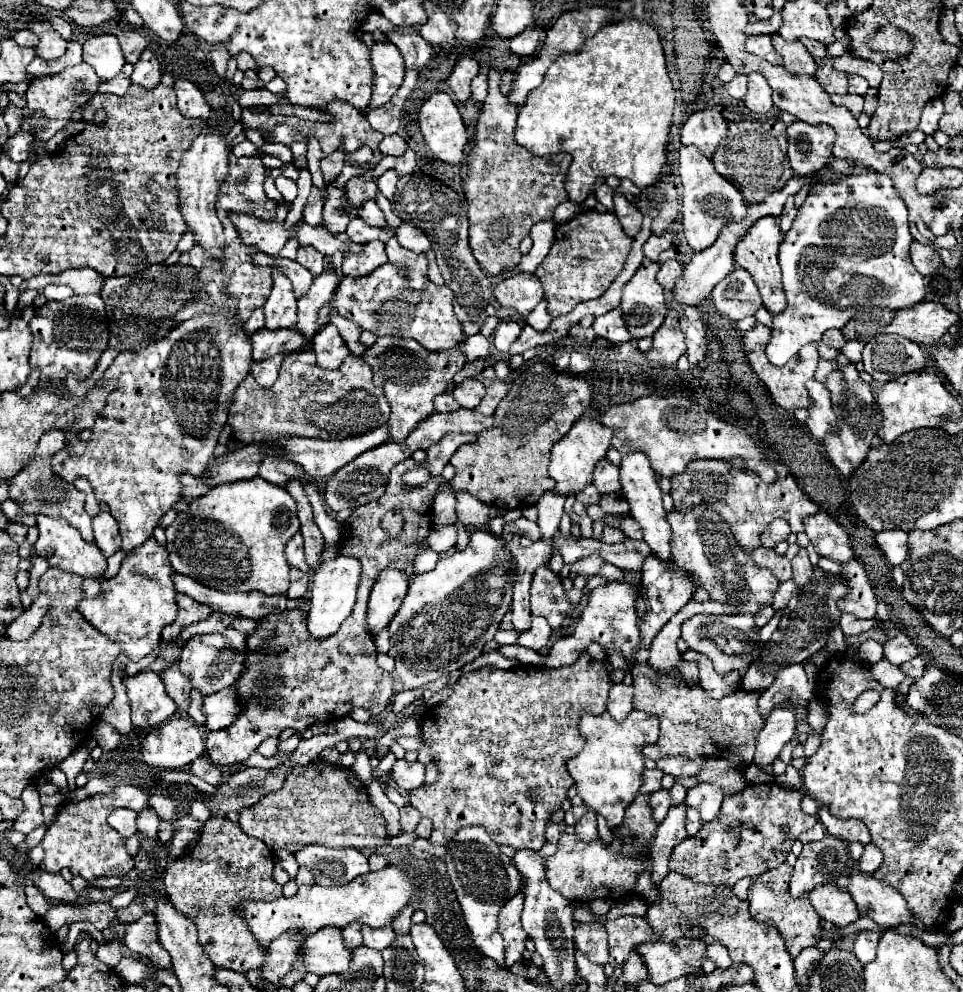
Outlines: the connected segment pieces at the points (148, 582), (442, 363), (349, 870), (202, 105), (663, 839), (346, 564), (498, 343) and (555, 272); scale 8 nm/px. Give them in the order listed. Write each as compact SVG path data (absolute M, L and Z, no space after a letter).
M148 539L122 561L114 577L100 583L100 593L94 599L78 603L78 611L94 629L116 641L126 657L140 661L158 647L162 629L176 619L176 589L170 575L172 565L168 561L168 551L154 539Z
M378 337L378 341L366 349L362 359L372 367L376 385L386 391L392 405L392 415L388 419L392 441L406 439L420 421L432 415L434 397L446 391L456 371L460 371L460 367L466 363L460 347L452 347L448 351L428 351L420 343L404 337Z
M308 845L302 851L294 853L300 867L306 867L314 875L314 883L330 887L330 885L344 885L350 879L368 873L368 859L358 849L330 849L324 845Z
M178 79L174 83L176 99L178 99L178 111L190 119L208 119L210 117L210 105L206 103L200 89L190 83L188 79Z
M678 805L672 807L668 811L668 817L658 825L652 847L650 847L650 855L652 855L652 883L660 883L666 875L668 875L668 859L672 855L672 849L686 839L686 823L684 823L684 813L686 813L686 805Z
M338 555L332 561L324 561L312 577L310 587L310 611L306 617L306 627L312 639L326 639L340 629L340 623L352 613L356 601L356 589L360 581L360 561L354 557Z
M502 321L496 331L494 331L494 347L500 351L500 353L508 353L510 345L516 341L516 337L520 335L522 327L516 323L516 321Z
M594 209L582 211L574 219L558 225L554 245L534 273L544 285L544 299L548 301L550 315L566 315L578 303L602 297L620 275L630 247L632 239L624 233L614 213L598 213Z

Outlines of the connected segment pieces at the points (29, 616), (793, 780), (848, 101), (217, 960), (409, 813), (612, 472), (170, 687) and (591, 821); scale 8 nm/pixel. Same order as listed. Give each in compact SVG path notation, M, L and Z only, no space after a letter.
M38 595L30 609L26 609L8 629L6 629L6 637L10 635L10 639L14 641L26 641L28 637L32 637L32 633L36 631L36 627L40 627L40 621L44 617L44 613L48 613L48 599L46 595Z
M788 765L786 773L780 775L780 777L776 779L776 783L782 785L782 787L786 787L786 789L798 789L798 791L802 789L802 777L800 777L800 773L798 773L792 765Z
M832 95L830 99L832 99L832 103L846 107L852 115L860 115L862 113L864 99L860 95Z
M212 817L204 823L200 831L200 841L186 849L178 861L174 861L166 871L164 871L164 889L170 899L170 903L176 907L176 911L188 915L196 927L198 927L198 941L204 947L204 953L212 959L216 967L222 969L232 969L238 973L246 973L250 969L260 969L260 965L266 959L266 949L262 949L254 935L248 931L248 925L242 917L234 913L236 905L242 899L248 901L274 901L276 897L282 897L282 887L274 883L272 879L272 851L254 837L248 837L236 823L232 823L226 817Z
M406 805L400 809L400 825L402 825L402 831L414 831L416 825L420 823L422 815L412 807L412 805Z
M602 459L596 469L594 469L594 485L600 493L610 493L610 491L620 491L620 481L618 481L618 467L614 467L610 461Z
M172 663L168 669L162 671L160 679L162 679L168 695L174 699L174 703L178 707L178 713L186 713L186 709L190 705L190 697L188 695L190 695L190 689L192 689L188 677L186 675L180 675L178 665Z
M588 809L588 811L578 819L578 823L574 825L574 829L576 829L576 835L578 835L580 839L584 839L586 843L594 841L594 839L598 837L598 829L596 829L596 813L594 813L592 809Z

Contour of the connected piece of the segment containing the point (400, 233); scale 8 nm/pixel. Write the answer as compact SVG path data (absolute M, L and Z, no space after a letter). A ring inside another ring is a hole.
M400 223L394 231L396 239L400 239L400 245L402 247L408 247L410 251L416 251L416 253L424 253L428 251L430 243L428 243L428 237L418 229L414 227L412 223Z

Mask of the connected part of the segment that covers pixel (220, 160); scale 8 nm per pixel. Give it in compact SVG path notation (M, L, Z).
M210 125L210 133L198 135L192 141L190 149L182 155L180 167L176 171L180 213L186 221L188 231L194 235L194 245L204 247L212 259L220 259L220 255L224 255L222 253L224 237L222 237L222 223L216 213L216 195L224 177L228 175L228 153L230 151L226 149L224 135L218 131L216 125Z

